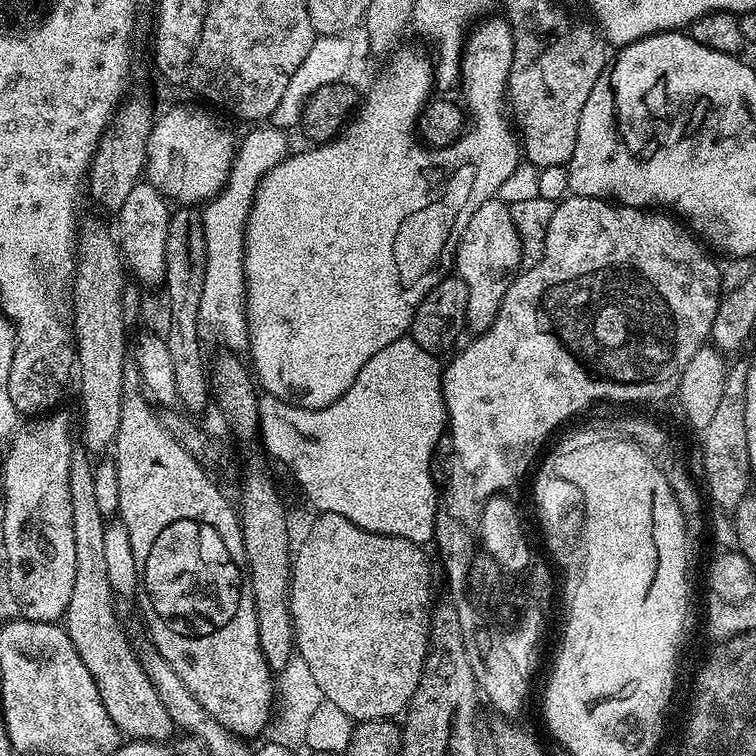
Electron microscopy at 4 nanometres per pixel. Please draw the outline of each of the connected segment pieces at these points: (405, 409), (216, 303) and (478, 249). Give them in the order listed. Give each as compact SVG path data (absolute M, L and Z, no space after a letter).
M406 335L390 342L390 346L378 350L378 354L374 354L370 358L370 362L366 362L366 366L362 366L362 370L358 370L358 378L350 386L350 390L346 390L346 394L342 394L342 398L338 398L330 406L325 408L299 408L293 404L282 402L273 396L261 395L258 400L260 407L258 436L261 441L264 439L265 450L263 449L263 451L269 457L272 455L278 463L285 464L288 467L289 474L300 483L305 498L316 507L317 513L342 514L342 518L350 518L350 522L354 522L354 526L362 526L362 530L370 530L374 534L386 534L394 538L406 538L421 546L431 545L433 543L434 522L438 511L438 489L432 479L432 455L438 440L442 438L448 428L448 411L446 410L446 402L442 394L442 382L440 381L442 364L441 361L436 360L439 359L433 353L422 350L422 346L418 346L418 342L414 342L411 335Z
M271 126L253 128L256 129L246 133L244 140L242 136L239 141L224 188L207 201L202 208L205 234L205 282L201 306L198 309L199 333L205 341L221 340L226 347L240 348L240 350L248 347L248 314L244 310L244 224L248 221L248 215L262 178L270 170L274 170L274 166L281 164L290 152L289 137L281 129Z
M493 198L474 210L460 235L454 268L462 282L466 282L466 290L470 290L470 302L466 302L467 327L471 331L473 328L473 333L482 333L494 322L509 283L520 268L518 230L514 230L514 218L510 218L505 201Z

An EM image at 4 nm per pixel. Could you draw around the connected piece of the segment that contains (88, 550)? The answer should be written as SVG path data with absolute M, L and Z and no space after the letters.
M83 446L73 447L68 481L74 526L74 586L70 590L70 602L62 617L62 626L68 631L70 642L74 642L78 658L86 662L86 670L90 670L90 678L94 678L94 686L98 686L106 714L110 714L121 733L136 740L167 740L173 735L173 722L140 665L141 657L132 653L132 644L116 617L118 600L111 590L103 541L106 517L96 504L95 473L94 460L88 451Z

